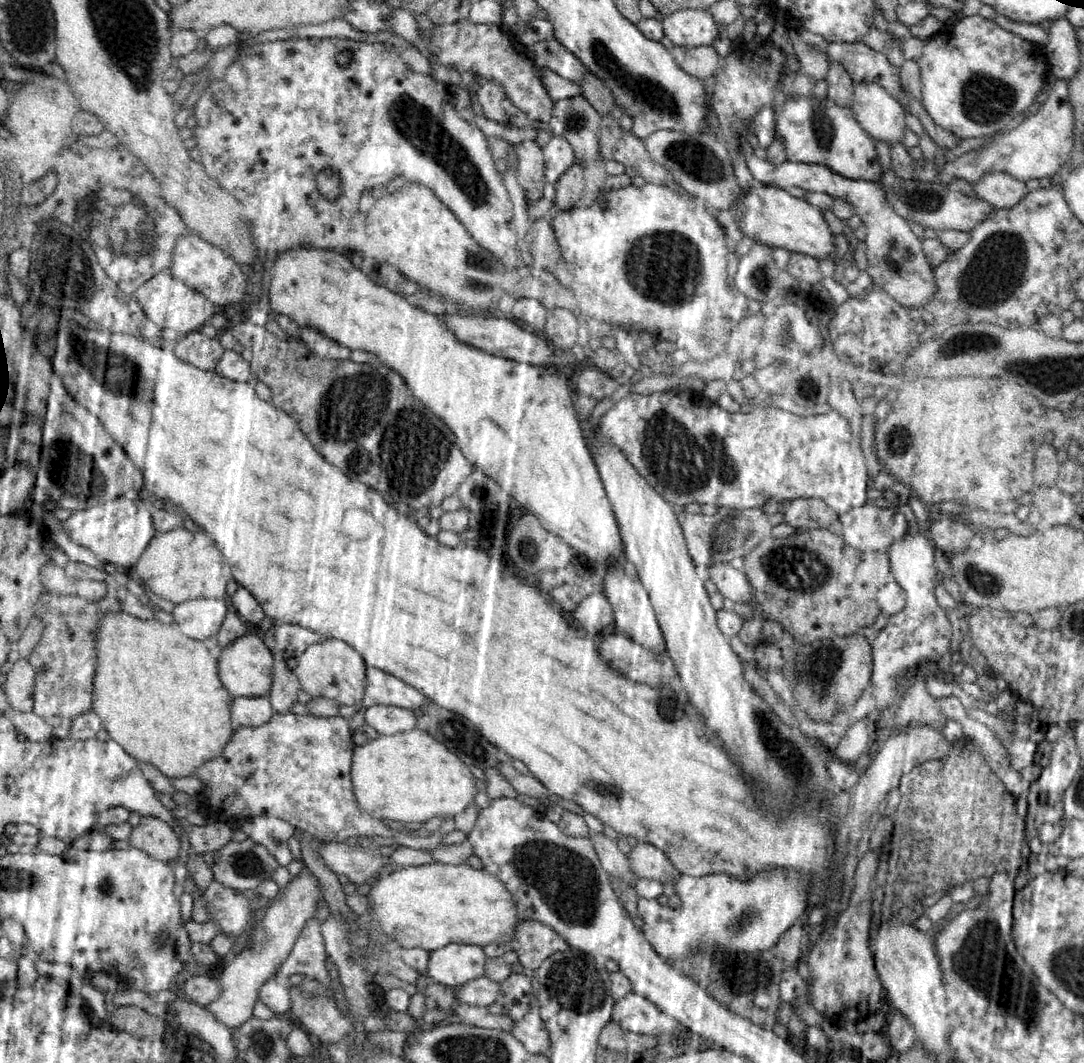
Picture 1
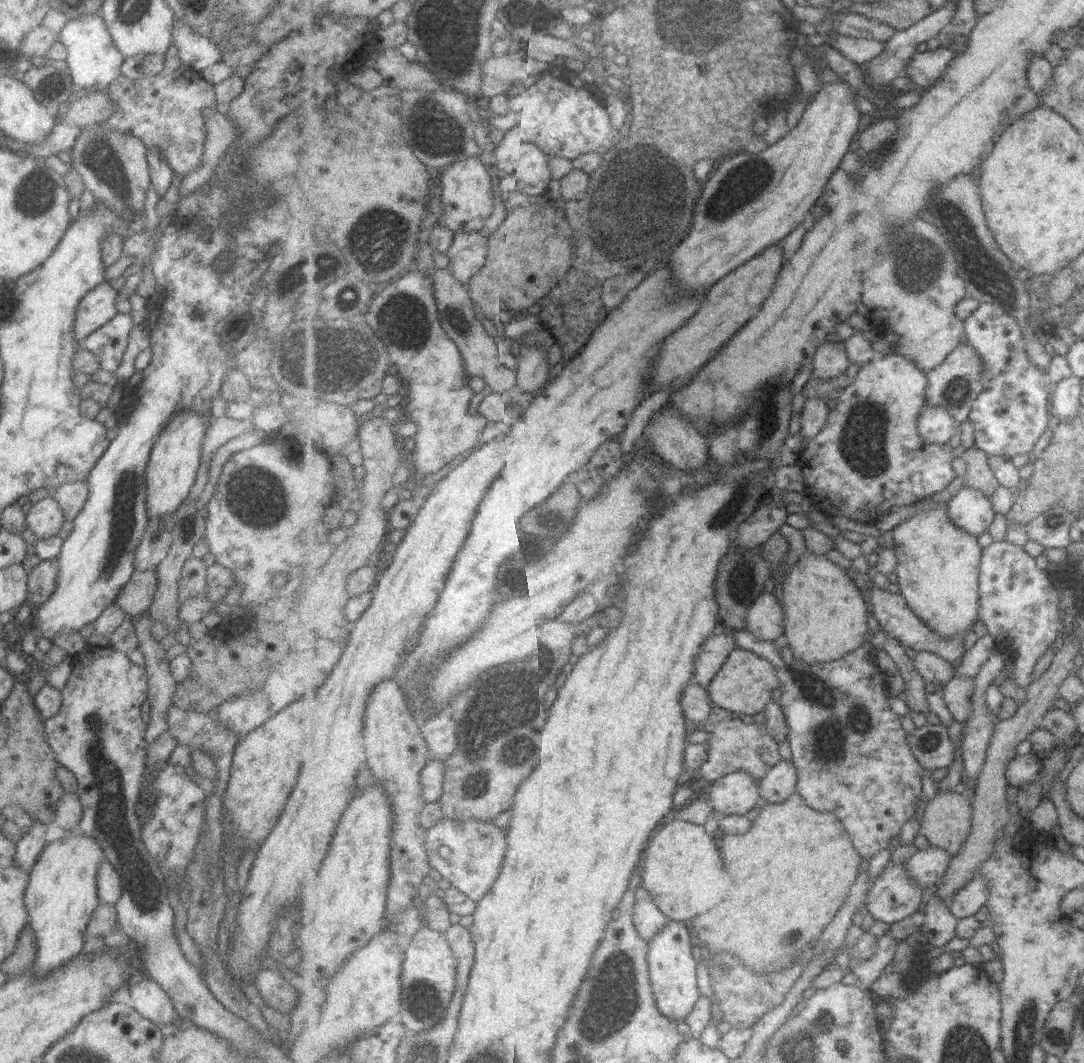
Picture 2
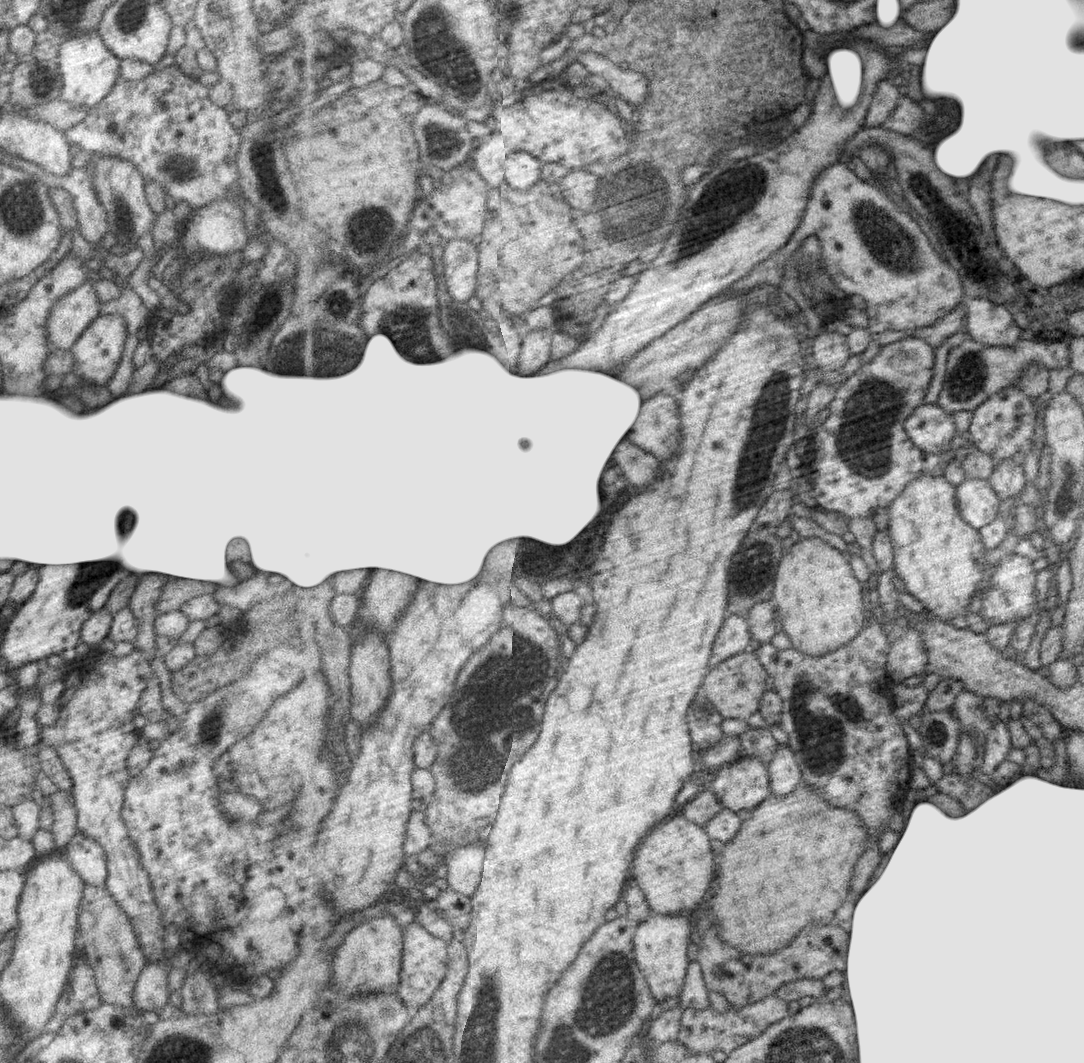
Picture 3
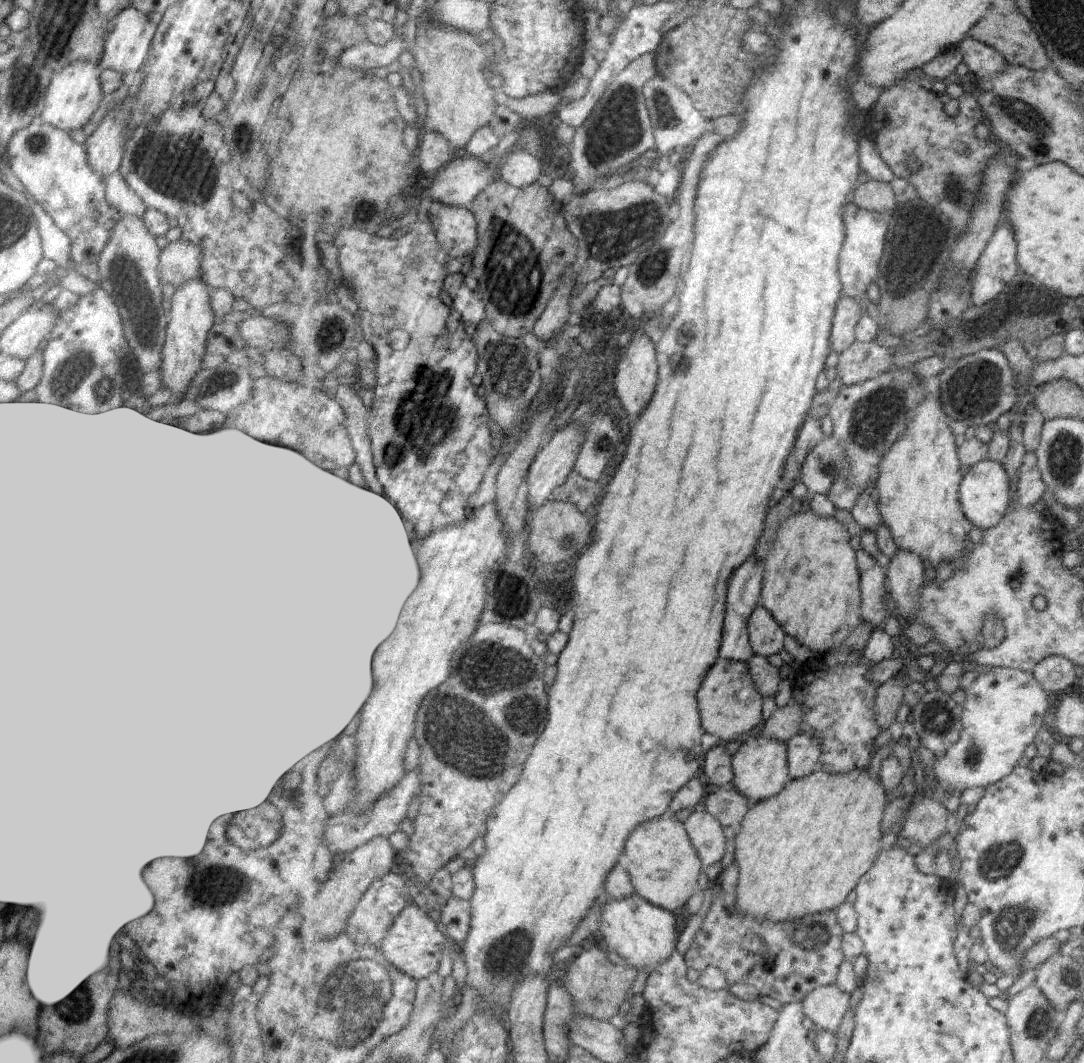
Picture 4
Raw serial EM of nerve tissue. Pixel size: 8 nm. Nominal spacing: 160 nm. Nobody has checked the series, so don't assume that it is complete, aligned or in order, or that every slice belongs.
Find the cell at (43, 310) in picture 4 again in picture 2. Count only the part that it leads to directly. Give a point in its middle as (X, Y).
(97, 307)

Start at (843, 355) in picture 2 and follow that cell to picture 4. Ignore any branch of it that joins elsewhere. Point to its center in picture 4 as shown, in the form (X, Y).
(848, 317)

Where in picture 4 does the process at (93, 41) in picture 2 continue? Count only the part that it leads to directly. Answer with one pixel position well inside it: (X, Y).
(74, 94)

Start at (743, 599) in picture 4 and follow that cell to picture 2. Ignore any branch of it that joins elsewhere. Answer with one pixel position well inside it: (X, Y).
(713, 657)

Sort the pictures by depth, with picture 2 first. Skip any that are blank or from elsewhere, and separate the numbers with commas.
2, 3, 1, 4

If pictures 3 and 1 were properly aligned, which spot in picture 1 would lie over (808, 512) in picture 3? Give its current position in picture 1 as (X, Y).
(482, 790)

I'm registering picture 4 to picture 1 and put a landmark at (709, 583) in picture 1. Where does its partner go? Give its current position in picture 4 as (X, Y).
(549, 357)

